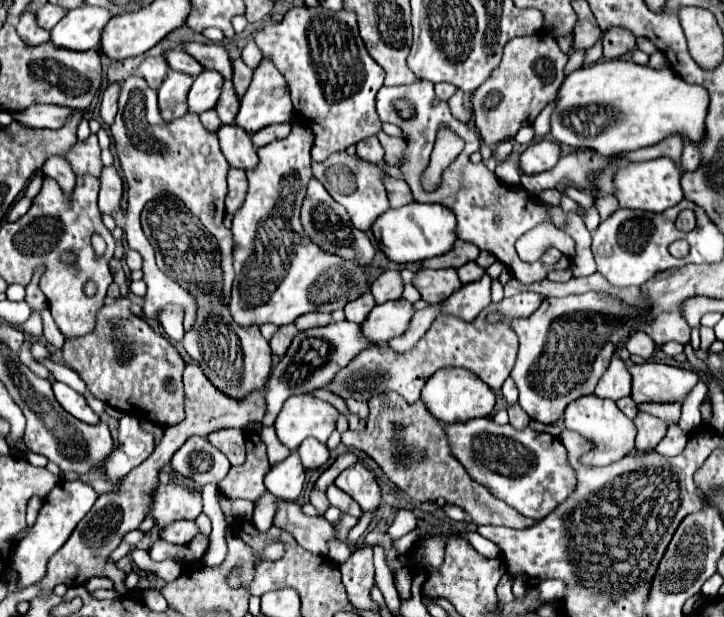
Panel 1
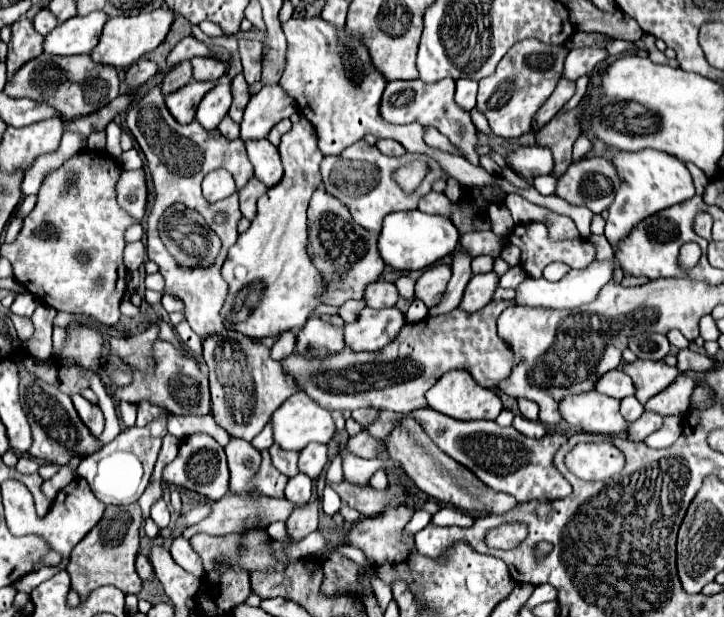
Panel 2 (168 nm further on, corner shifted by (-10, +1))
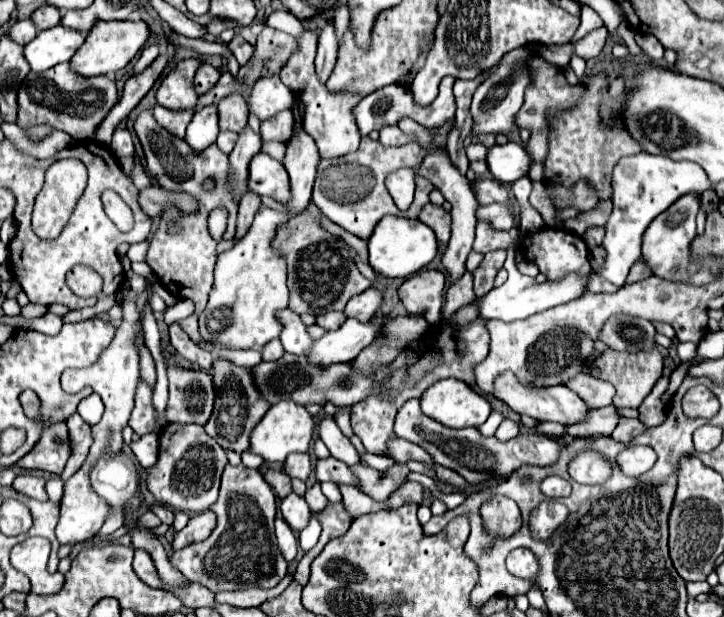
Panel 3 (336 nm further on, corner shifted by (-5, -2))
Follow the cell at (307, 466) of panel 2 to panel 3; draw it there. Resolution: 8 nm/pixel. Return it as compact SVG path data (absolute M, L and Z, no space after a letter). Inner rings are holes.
M293 452L293 454L289 454L287 460L285 460L285 472L287 472L289 476L307 480L309 474L311 474L311 470L313 470L313 464L311 464L311 456L309 456L309 454Z

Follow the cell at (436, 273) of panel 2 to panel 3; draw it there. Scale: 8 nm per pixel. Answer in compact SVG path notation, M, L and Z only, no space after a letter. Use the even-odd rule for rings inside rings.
M421 270L409 276L401 288L399 298L409 314L423 316L429 324L441 322L445 276L439 270Z

